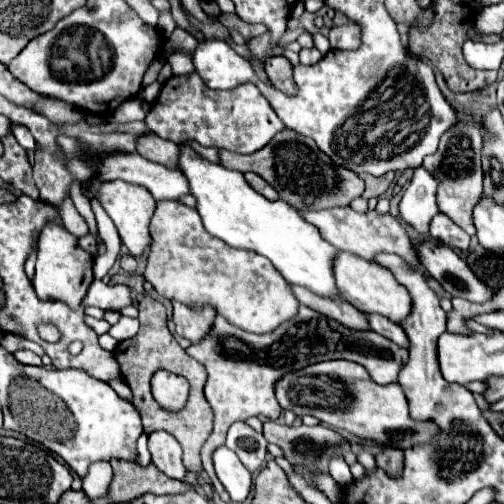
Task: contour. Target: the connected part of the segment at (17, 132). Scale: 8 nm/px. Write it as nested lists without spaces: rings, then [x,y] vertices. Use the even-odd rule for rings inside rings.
[[[12,124],[12,130],[14,130],[14,138],[18,140],[18,144],[22,148],[26,148],[26,150],[34,150],[36,148],[36,142],[34,142],[34,138],[32,138],[28,128],[24,128],[20,124]]]

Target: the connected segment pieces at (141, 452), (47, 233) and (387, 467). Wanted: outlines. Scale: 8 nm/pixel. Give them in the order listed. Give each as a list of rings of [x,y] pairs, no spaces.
[[[142,434],[138,438],[138,458],[136,458],[138,464],[148,464],[150,462],[150,450],[148,450],[148,436]]]
[[[48,224],[38,242],[38,260],[36,260],[36,276],[34,276],[34,290],[40,300],[64,302],[74,310],[82,304],[94,276],[92,276],[92,256],[78,246],[78,238],[72,236],[58,224]]]
[[[384,448],[378,456],[376,456],[376,464],[380,470],[384,470],[388,476],[398,476],[402,474],[402,460],[404,454],[400,450],[392,450],[392,448]]]

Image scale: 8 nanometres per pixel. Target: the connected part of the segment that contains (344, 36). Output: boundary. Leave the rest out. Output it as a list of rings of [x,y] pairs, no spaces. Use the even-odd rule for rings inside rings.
[[[350,22],[346,26],[338,26],[330,30],[330,46],[334,50],[356,50],[360,48],[360,40],[362,40],[362,30],[358,24]]]

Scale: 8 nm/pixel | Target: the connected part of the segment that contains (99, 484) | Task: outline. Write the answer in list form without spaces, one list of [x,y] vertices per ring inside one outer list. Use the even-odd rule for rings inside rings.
[[[96,462],[88,470],[88,476],[82,480],[84,482],[82,490],[86,492],[86,496],[90,500],[104,498],[104,496],[108,496],[112,476],[114,476],[114,472],[112,472],[112,466],[108,462]]]

